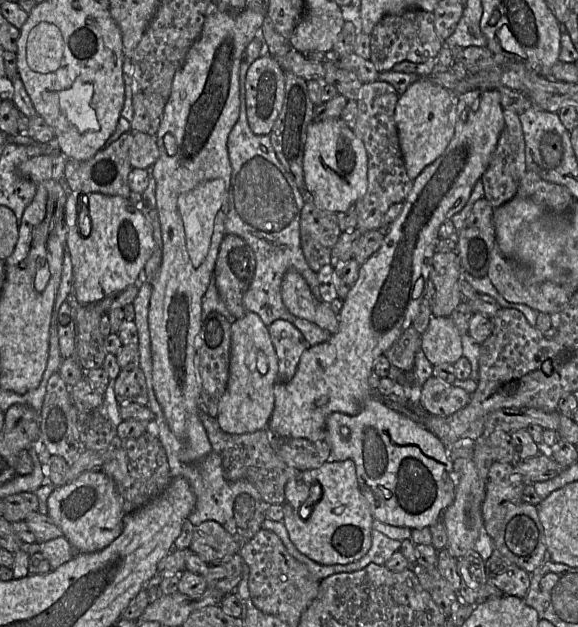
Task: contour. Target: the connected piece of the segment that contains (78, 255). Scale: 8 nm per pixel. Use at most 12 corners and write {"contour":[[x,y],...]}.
{"contour":[[67,195],[66,249],[81,305],[144,276],[154,240],[129,199]]}

